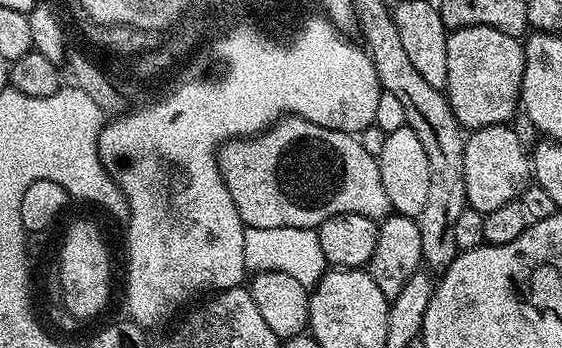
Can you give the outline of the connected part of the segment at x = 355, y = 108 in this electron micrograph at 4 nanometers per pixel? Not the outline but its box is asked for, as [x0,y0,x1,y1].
[99,16,381,331]

